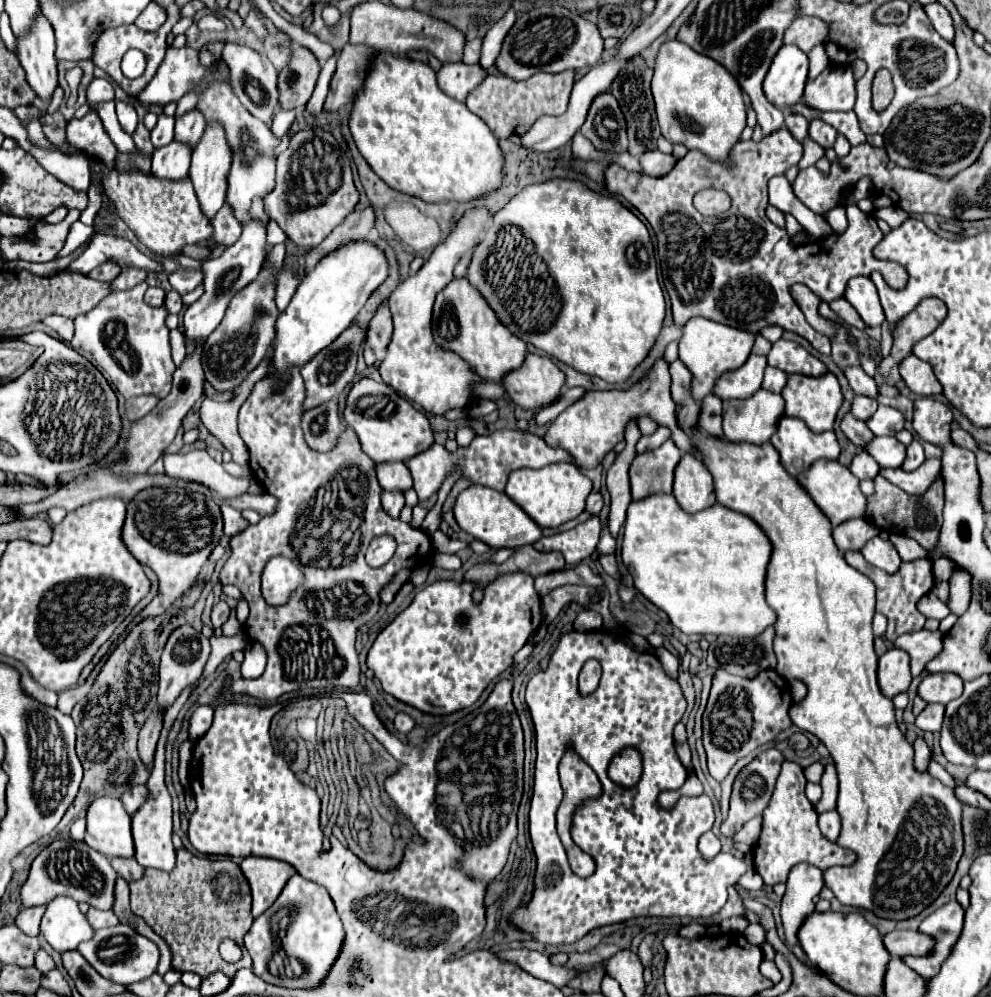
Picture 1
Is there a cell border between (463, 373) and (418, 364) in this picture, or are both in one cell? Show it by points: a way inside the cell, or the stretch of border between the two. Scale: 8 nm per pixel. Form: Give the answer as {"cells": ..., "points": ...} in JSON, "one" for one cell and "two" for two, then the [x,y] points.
{"cells":"one","points":[[446,378]]}

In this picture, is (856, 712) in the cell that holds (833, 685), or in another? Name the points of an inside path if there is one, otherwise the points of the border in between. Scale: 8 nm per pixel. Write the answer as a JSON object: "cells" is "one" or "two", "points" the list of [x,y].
{"cells":"one","points":[[846,699],[853,703]]}

